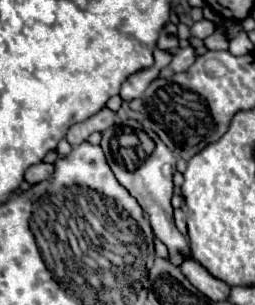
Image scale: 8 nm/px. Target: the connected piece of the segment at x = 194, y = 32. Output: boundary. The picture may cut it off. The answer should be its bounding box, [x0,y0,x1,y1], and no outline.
[191,20,215,38]

